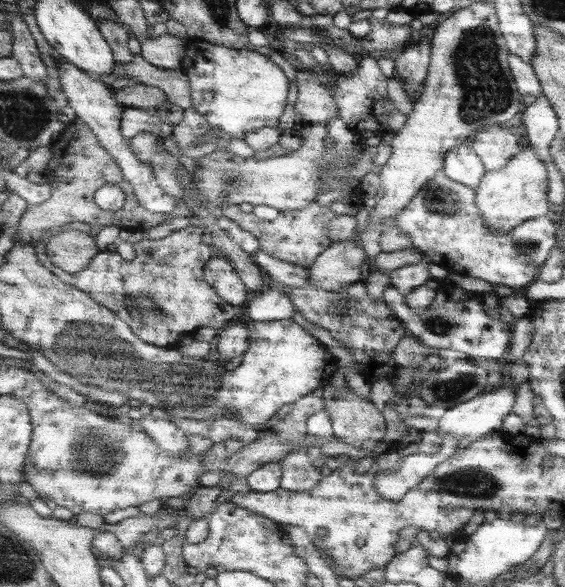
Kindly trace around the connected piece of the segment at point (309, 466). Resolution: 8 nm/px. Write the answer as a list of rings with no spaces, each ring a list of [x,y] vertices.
[[[292,450],[278,460],[277,466],[282,471],[280,488],[290,492],[304,492],[312,489],[316,481],[322,478],[320,463],[312,463],[306,450]]]

